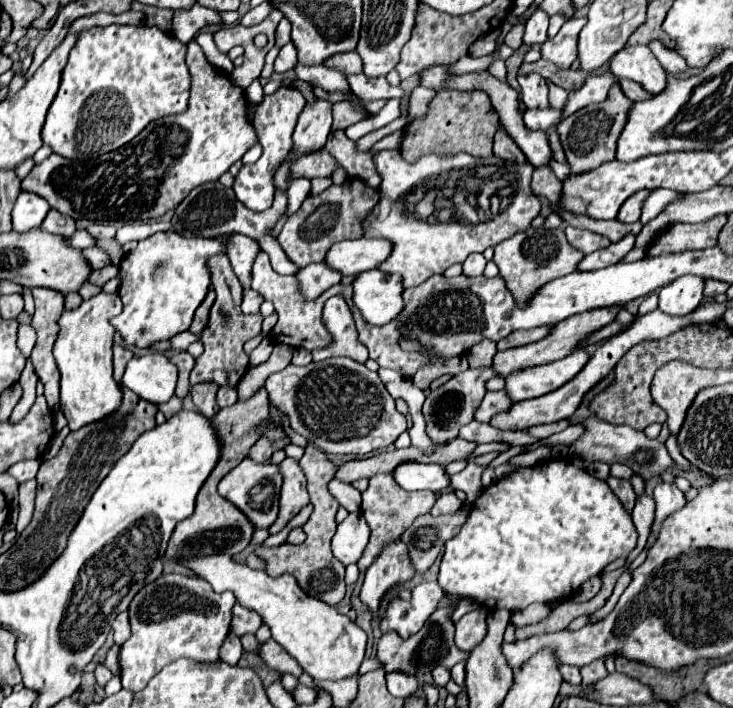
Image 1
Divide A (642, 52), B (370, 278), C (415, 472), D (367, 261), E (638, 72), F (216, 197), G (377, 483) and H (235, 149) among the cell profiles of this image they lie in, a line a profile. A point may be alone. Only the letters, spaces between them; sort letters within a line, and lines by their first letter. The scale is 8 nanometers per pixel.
A E
B
C
D
F
G
H

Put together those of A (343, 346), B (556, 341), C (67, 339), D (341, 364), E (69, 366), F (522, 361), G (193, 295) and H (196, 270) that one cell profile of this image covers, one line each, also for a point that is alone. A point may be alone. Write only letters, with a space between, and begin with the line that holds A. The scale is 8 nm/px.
A
B F
C E
D
G H

